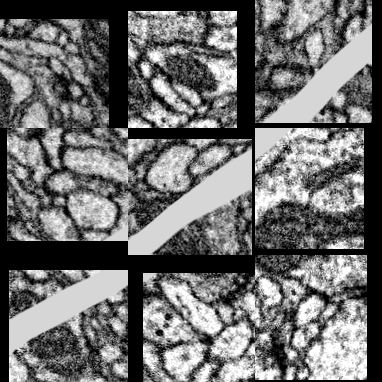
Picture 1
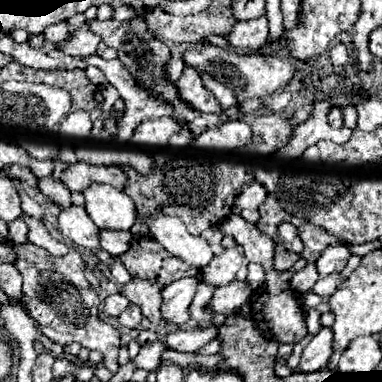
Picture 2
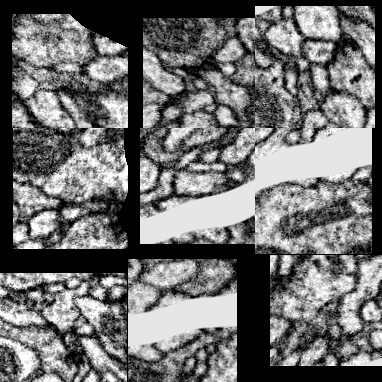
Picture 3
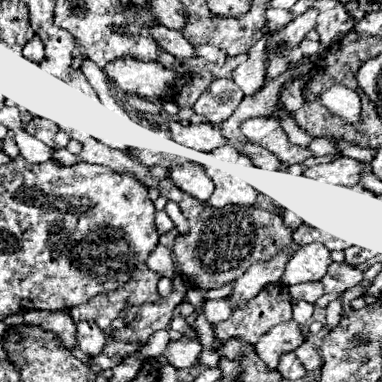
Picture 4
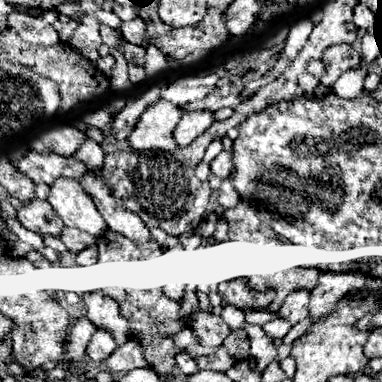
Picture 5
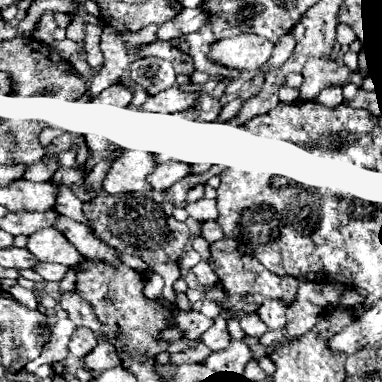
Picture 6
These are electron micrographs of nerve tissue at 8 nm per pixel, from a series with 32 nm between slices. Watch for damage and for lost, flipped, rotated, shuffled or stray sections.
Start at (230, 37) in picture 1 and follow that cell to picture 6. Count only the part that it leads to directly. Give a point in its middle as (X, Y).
(190, 21)

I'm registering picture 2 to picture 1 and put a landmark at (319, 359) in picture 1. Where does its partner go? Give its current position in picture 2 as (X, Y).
(348, 304)

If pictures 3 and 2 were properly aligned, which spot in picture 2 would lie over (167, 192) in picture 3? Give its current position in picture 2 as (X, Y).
(66, 157)

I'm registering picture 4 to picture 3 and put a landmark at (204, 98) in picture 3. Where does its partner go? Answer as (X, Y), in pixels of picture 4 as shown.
(181, 325)

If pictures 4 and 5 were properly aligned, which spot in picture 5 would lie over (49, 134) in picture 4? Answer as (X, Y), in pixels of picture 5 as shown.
(333, 65)

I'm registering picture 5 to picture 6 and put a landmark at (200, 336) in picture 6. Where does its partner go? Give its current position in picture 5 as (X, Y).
(221, 345)

